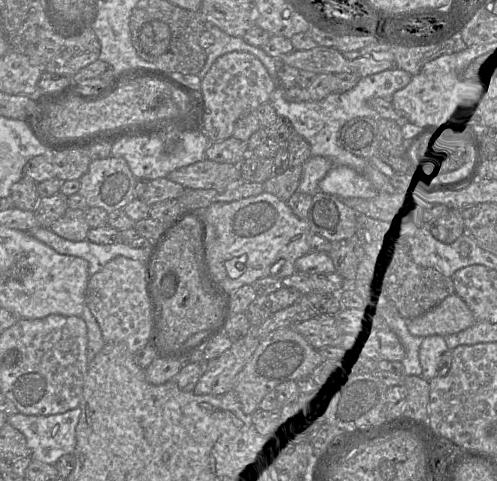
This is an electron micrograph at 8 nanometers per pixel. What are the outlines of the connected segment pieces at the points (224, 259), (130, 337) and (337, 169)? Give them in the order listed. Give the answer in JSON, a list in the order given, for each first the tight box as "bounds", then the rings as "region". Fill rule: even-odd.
[{"bounds":[200,192,310,296],"region":[[[268,192],[232,202],[216,202],[200,213],[207,225],[205,240],[209,270],[215,283],[229,296],[241,286],[252,285],[260,278],[283,279],[294,274],[295,261],[310,251],[308,220],[299,219],[286,202]]]},{"bounds":[85,256,150,354],"region":[[[124,256],[109,261],[99,272],[89,276],[85,304],[96,319],[105,343],[125,343],[133,354],[147,345],[150,321],[143,262]]]},{"bounds":[319,165,379,198],"region":[[[334,165],[319,182],[319,191],[346,198],[374,198],[379,193],[372,183],[356,170]]]}]

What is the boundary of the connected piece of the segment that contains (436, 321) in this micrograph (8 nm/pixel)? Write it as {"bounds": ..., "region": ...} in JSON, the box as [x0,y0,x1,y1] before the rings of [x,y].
{"bounds":[408,293,475,337],"region":[[[455,293],[447,296],[426,313],[408,320],[408,331],[414,336],[427,337],[456,334],[475,323],[466,303]]]}

